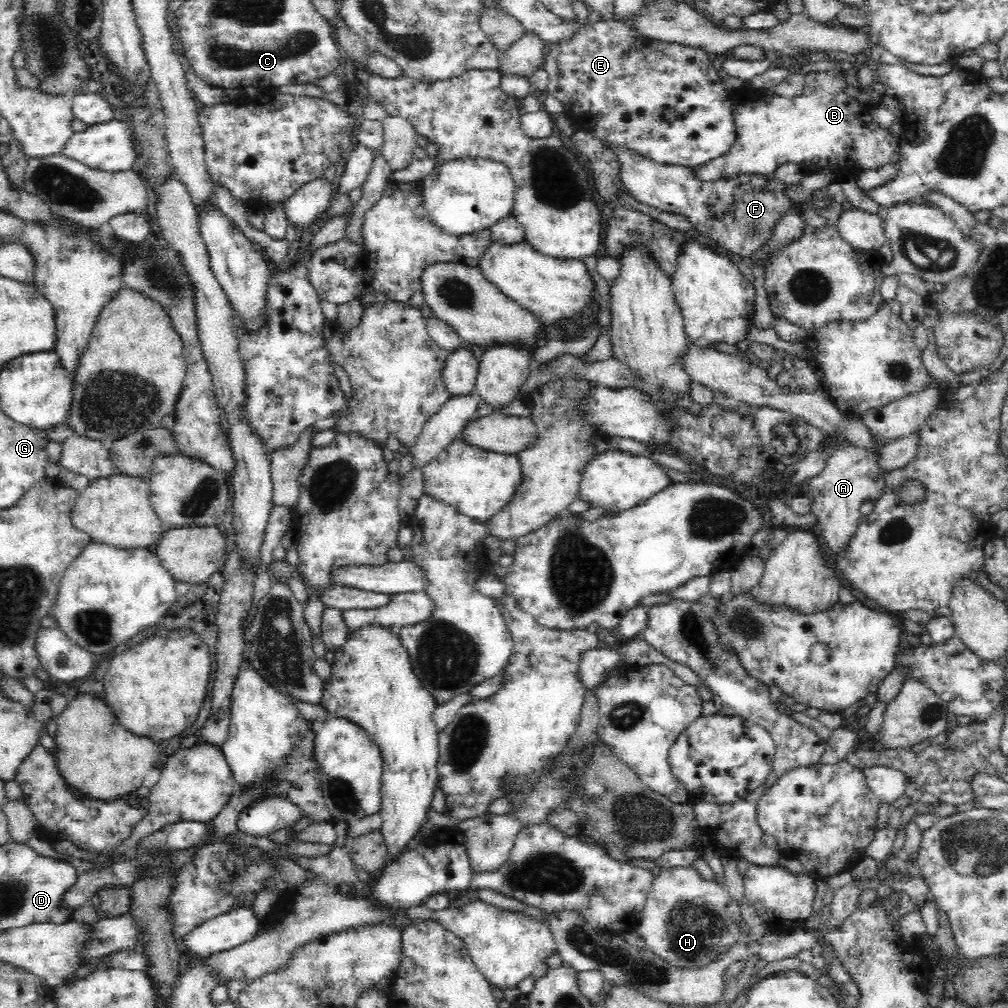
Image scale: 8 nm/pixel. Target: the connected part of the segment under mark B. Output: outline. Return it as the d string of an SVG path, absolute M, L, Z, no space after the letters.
M840 69L828 71L812 71L805 75L804 92L793 98L782 97L770 92L766 97L757 101L744 101L738 93L732 97L739 97L740 102L733 105L733 121L737 138L724 154L691 167L693 176L700 182L714 182L736 178L738 175L773 174L782 163L796 163L802 166L807 175L817 173L821 168L834 167L836 169L835 182L850 179L850 174L858 170L872 170L880 168L890 162L890 158L898 150L899 131L884 129L872 119L871 105L860 104L856 98L845 94L844 76Z

